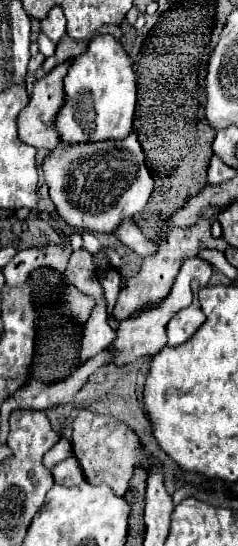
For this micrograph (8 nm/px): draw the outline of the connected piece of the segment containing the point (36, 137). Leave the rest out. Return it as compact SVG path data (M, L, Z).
M68 62L64 64L56 64L48 74L44 74L42 78L38 78L34 82L34 88L30 92L30 100L28 106L18 114L16 124L18 124L18 138L34 148L46 148L46 150L54 150L58 146L58 134L52 130L52 122L54 116L58 114L60 106L64 104L64 86L62 86L62 78L66 76L68 70Z

